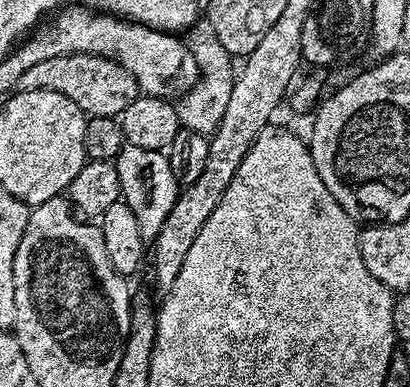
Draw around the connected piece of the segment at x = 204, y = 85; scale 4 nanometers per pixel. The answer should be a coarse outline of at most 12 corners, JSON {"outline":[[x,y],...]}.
{"outline":[[208,19],[187,31],[201,72],[176,98],[182,126],[206,135],[227,111],[234,58]]}

